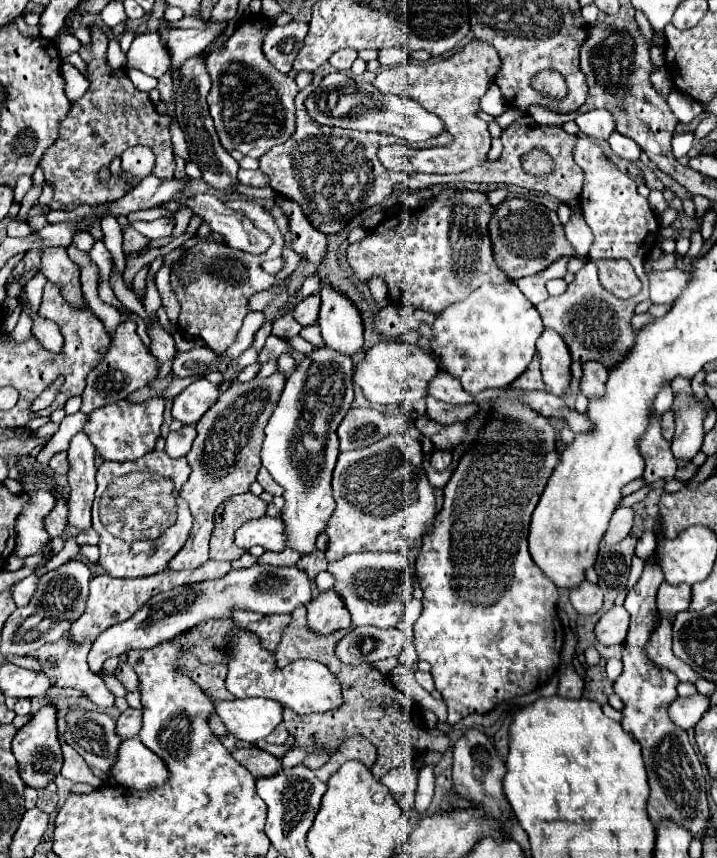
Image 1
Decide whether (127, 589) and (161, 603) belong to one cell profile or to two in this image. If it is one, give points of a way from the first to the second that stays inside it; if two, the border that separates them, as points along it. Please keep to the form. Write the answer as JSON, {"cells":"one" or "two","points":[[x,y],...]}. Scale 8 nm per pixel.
{"cells":"two","points":[[99,636],[110,626],[115,626],[131,618],[156,594],[173,590],[178,586],[210,579]]}

